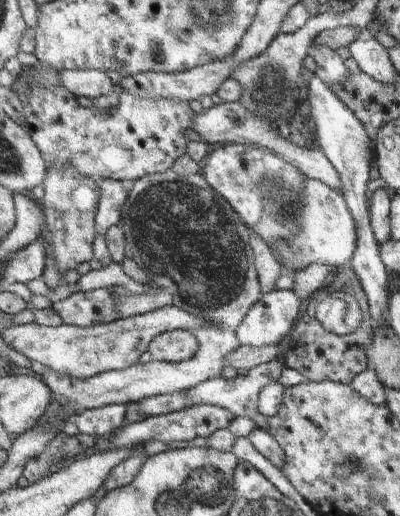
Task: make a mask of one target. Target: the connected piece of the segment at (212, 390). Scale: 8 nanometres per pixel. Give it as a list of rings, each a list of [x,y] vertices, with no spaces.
[[[279,356],[271,362],[261,363],[258,364],[258,366],[249,369],[243,377],[236,376],[232,379],[224,379],[219,376],[209,379],[186,391],[182,391],[185,395],[185,406],[215,405],[220,409],[227,411],[232,417],[248,416],[248,418],[252,418],[256,423],[257,428],[265,431],[267,429],[267,418],[262,417],[257,412],[257,395],[264,386],[277,381],[283,367],[283,359]]]

